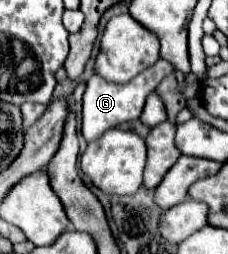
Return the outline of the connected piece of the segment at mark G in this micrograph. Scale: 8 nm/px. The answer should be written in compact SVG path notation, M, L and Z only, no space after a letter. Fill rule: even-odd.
M156 61L152 67L148 67L146 71L142 71L140 75L136 75L132 81L124 83L124 85L118 85L118 83L108 83L104 81L102 77L92 77L88 83L86 83L86 91L84 91L84 99L82 99L82 135L86 141L94 141L96 137L100 137L104 131L108 131L110 127L116 127L118 123L124 123L124 121L132 121L132 119L138 119L142 109L144 109L144 103L146 103L146 97L158 87L158 83L164 79L164 77L173 75L175 76L178 85L181 85L182 96L188 99L199 98L201 93L200 82L195 82L191 85L185 83L185 76L182 73L176 73L172 69L170 63L166 61Z

